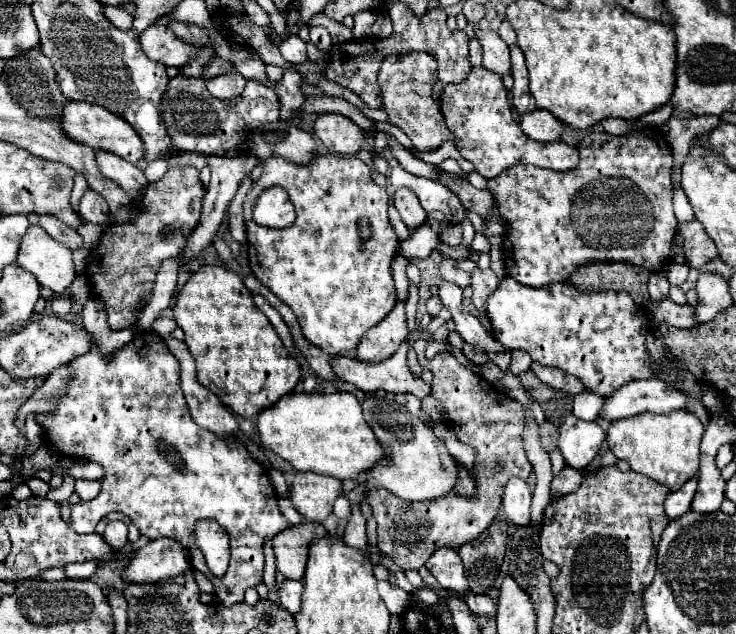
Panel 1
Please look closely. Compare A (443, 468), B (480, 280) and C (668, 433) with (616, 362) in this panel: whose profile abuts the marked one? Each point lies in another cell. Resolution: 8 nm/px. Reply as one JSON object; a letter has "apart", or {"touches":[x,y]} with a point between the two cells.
{"A":"apart","B":{"touches":[489,297]},"C":"apart"}

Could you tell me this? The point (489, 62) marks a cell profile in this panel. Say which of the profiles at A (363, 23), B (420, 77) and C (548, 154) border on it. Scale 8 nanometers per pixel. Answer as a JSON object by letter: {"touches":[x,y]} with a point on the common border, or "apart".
{"A":"apart","B":"apart","C":{"touches":[491,70]}}

